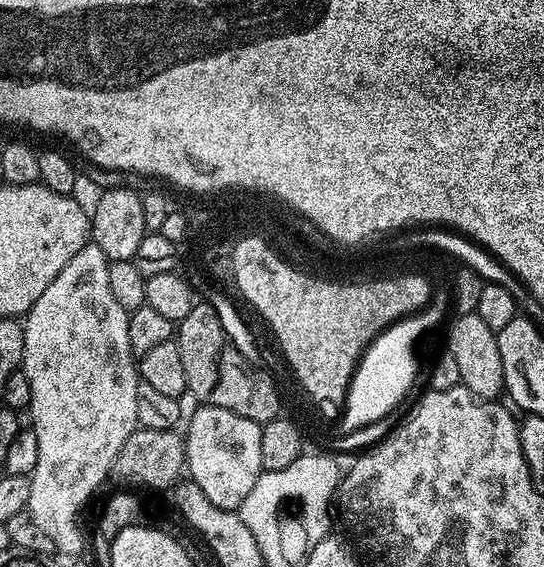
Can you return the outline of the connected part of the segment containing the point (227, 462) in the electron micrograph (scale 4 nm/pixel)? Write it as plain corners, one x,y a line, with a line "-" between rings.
199,405
196,413
186,422
185,444
187,447
186,472
190,480
205,491
209,503
222,509
238,510
239,505
253,491
253,483
265,471
261,463
261,431
263,425
253,419
245,419
245,415
237,415
233,411
225,411
225,407
213,407
212,405

